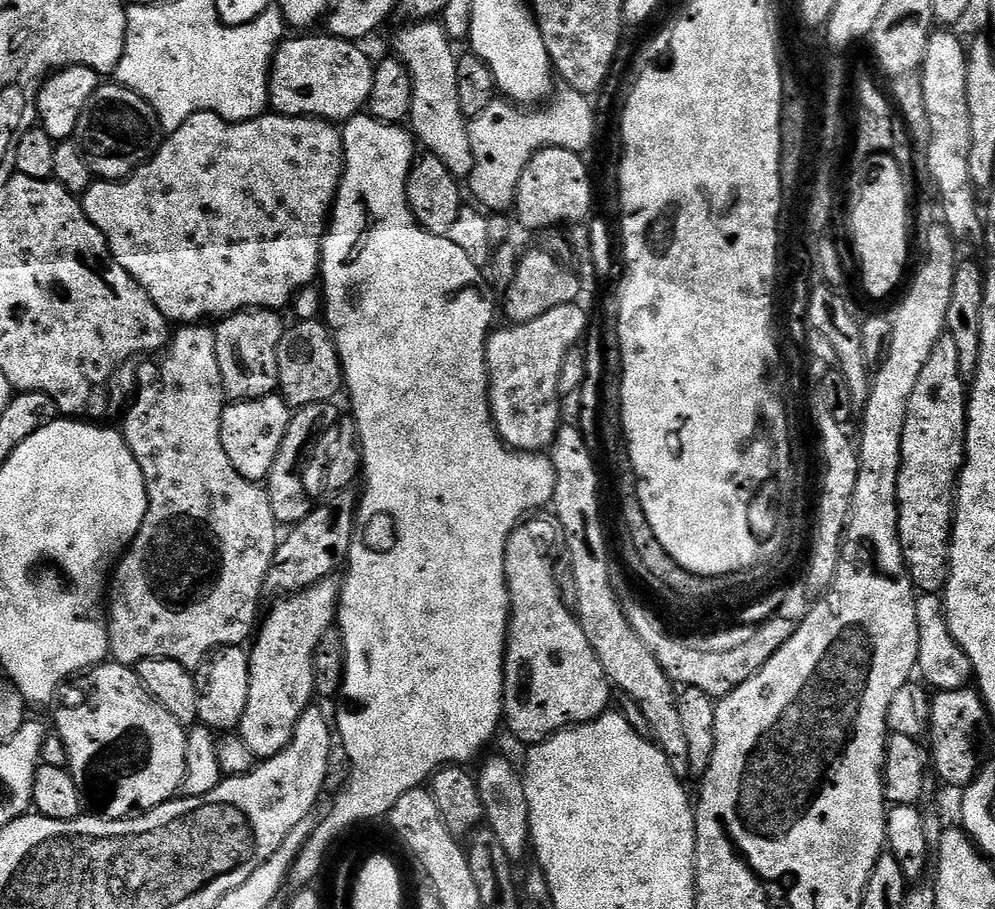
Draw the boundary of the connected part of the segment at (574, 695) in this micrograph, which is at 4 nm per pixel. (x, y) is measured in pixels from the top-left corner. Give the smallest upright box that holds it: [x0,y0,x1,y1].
[502,519,614,746]

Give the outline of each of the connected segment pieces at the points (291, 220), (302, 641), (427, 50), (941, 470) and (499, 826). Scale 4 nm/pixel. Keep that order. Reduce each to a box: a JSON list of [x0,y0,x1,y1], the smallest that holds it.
[[82,112,344,325],[238,579,340,758],[395,22,474,178],[896,334,968,594],[476,756,532,862]]

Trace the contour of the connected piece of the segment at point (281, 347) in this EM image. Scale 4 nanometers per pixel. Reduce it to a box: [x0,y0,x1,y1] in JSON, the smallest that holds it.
[278,319,344,410]

